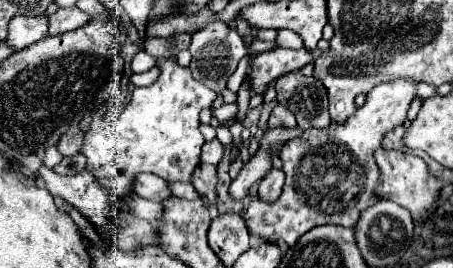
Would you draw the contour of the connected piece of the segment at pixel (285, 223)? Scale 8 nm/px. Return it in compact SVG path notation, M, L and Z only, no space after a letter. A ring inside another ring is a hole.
M394 79L388 83L380 83L368 93L366 103L358 107L356 113L348 117L348 121L344 121L344 125L332 123L328 129L306 129L298 139L288 141L288 145L284 145L280 153L284 173L286 173L280 201L268 205L261 201L258 195L253 199L250 206L243 212L248 221L250 233L256 235L260 241L294 245L306 231L318 225L334 223L342 227L356 227L360 213L380 201L380 197L376 195L376 189L382 183L382 175L376 165L374 151L380 147L380 141L388 129L404 123L408 105L416 99L416 87L418 83L410 79Z

